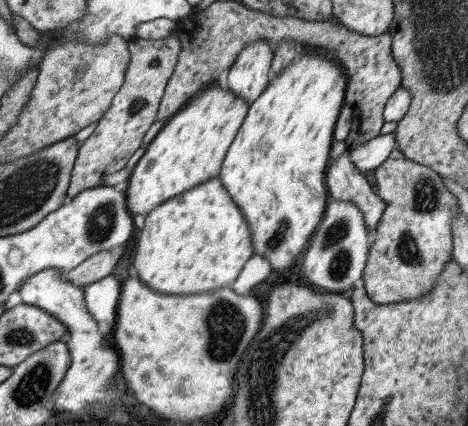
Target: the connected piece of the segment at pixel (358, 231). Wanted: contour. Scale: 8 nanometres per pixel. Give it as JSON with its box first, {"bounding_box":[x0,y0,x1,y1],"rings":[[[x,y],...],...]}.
{"bounding_box":[300,196,372,294],"rings":[[[332,196],[327,197],[324,217],[302,254],[300,268],[306,282],[312,284],[310,288],[320,293],[349,294],[354,289],[354,282],[363,278],[372,243],[364,219],[364,214],[352,202],[340,202]]]}

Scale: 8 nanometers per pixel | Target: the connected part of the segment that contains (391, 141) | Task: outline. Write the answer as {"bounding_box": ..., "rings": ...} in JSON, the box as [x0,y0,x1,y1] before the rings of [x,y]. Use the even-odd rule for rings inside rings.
{"bounding_box":[349,132,396,172],"rings":[[[394,132],[378,135],[376,138],[360,143],[358,147],[349,148],[350,162],[361,172],[377,169],[396,146]]]}

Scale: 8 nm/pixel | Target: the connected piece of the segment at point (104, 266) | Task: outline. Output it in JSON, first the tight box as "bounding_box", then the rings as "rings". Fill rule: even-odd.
{"bounding_box":[64,244,127,288],"rings":[[[124,244],[121,248],[110,250],[110,252],[94,254],[94,256],[87,258],[84,263],[66,274],[64,278],[80,288],[106,278],[116,268],[121,254],[126,251],[126,246],[127,244]]]}

